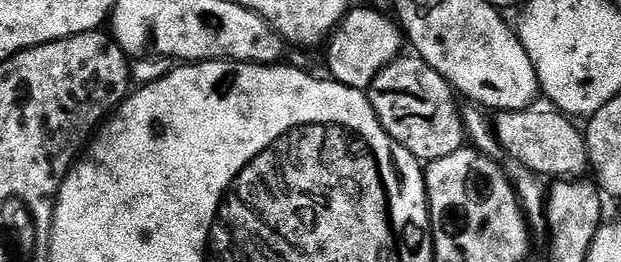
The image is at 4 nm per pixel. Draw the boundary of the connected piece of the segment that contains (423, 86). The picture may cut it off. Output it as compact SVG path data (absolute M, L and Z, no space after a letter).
M401 57L381 68L378 75L374 77L374 81L367 87L366 94L389 137L398 145L405 147L415 159L431 161L450 157L461 150L466 143L464 120L461 108L459 106L456 108L457 96L454 94L454 88L425 59L411 58Z

